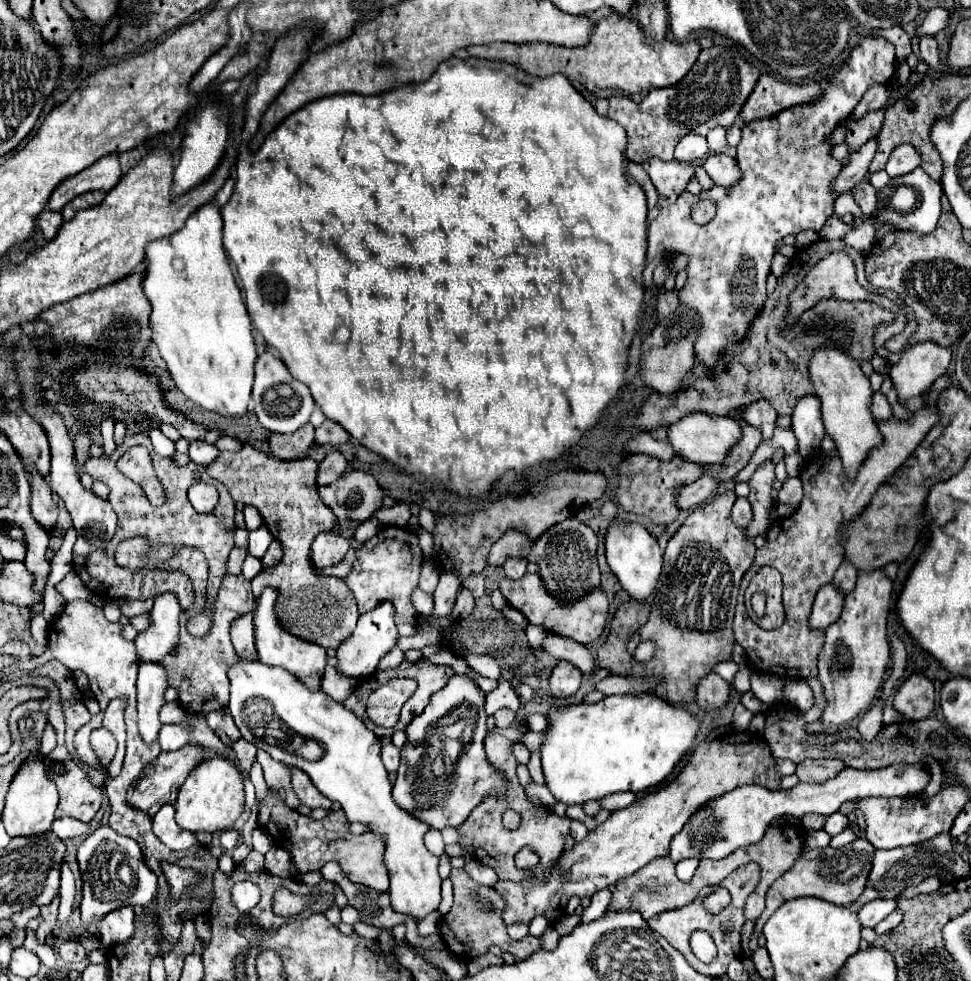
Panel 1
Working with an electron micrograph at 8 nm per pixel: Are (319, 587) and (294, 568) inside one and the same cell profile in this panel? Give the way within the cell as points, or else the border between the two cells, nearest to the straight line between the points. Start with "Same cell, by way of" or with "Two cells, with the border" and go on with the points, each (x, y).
Same cell, by way of (308, 576)

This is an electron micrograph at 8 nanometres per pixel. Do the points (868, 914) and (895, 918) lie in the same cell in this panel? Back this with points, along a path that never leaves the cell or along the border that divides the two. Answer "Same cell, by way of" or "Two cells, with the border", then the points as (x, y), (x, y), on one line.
Two cells, with the border (874, 929), (875, 926), (877, 926), (877, 924), (881, 922), (881, 920), (884, 920), (885, 918), (887, 918), (887, 916), (890, 916), (897, 909)

